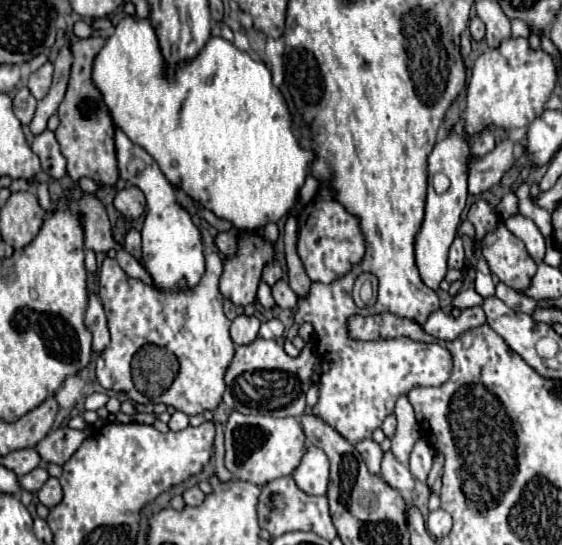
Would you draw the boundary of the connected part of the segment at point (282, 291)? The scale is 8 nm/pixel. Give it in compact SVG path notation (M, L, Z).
M285 281L275 283L273 287L273 299L281 309L295 309L297 307L297 295L289 289L289 285Z

